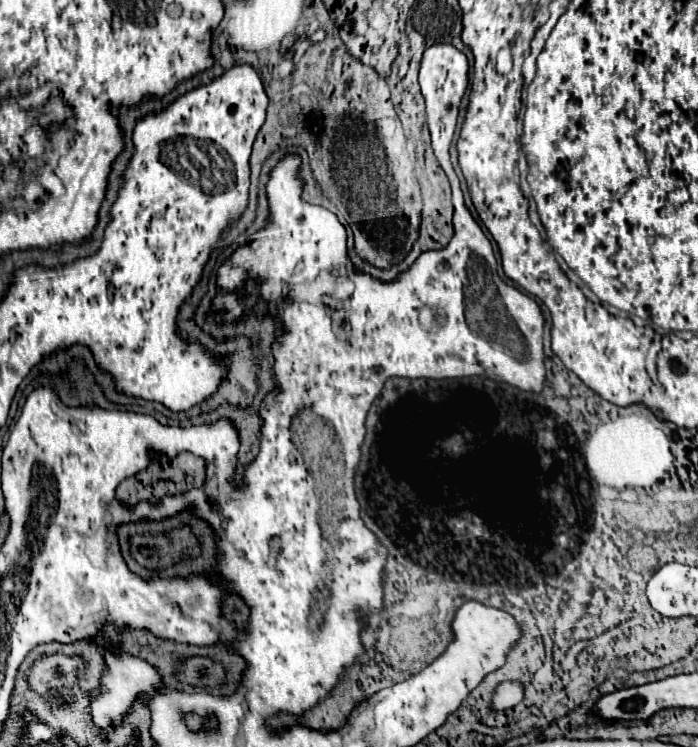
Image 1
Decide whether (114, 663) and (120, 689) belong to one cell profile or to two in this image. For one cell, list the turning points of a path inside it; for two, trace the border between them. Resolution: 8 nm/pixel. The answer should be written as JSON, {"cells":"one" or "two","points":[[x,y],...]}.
{"cells":"one","points":[[119,676]]}

